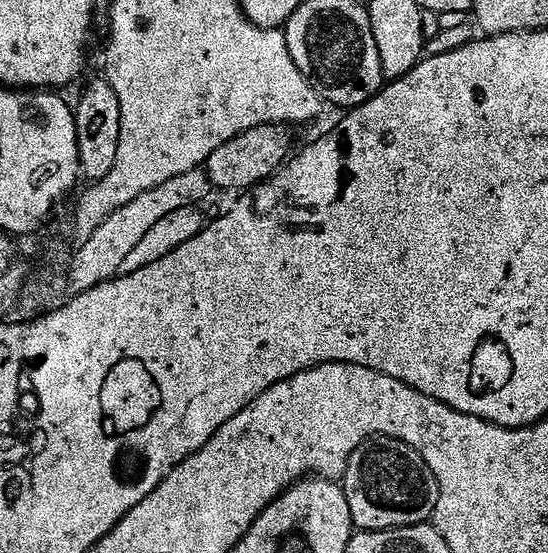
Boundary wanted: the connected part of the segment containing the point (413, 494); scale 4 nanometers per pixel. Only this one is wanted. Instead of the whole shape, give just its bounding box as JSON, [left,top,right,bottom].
[342,437,440,533]

